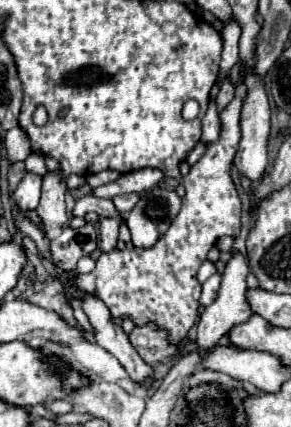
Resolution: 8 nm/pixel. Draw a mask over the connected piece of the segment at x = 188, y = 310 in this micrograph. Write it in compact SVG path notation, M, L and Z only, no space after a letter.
M239 68L239 82L235 86L235 98L221 112L221 134L217 142L207 146L205 156L191 166L191 172L183 178L185 196L177 218L169 230L151 248L111 250L97 258L97 266L89 274L77 274L73 282L99 296L113 318L129 316L137 326L157 322L171 332L173 342L181 342L193 328L199 316L201 284L197 270L207 258L207 252L217 244L219 236L237 236L241 230L241 200L231 180L233 156L237 142L241 140L241 98L245 98L245 82L241 82L245 70Z

